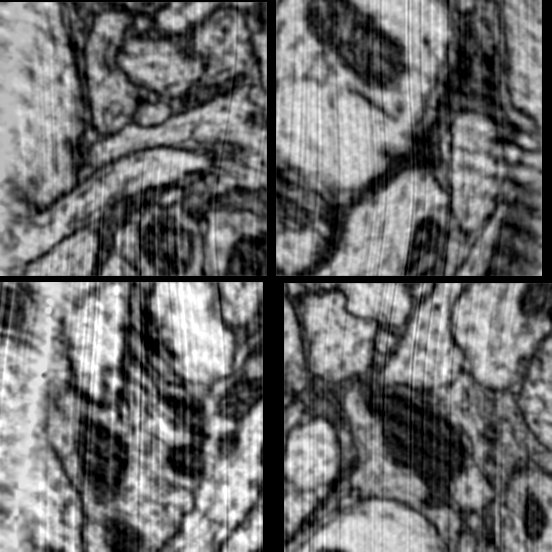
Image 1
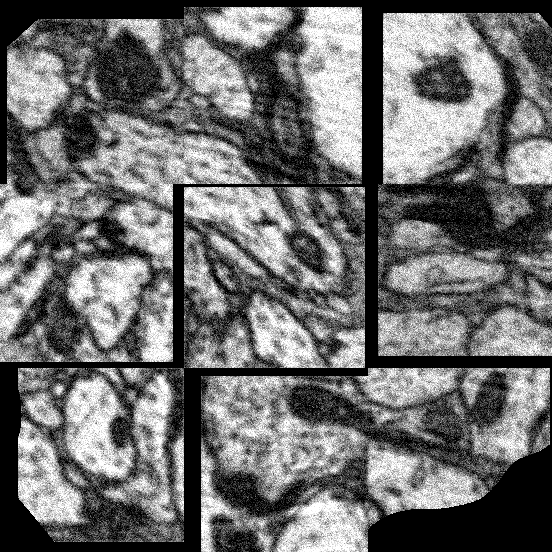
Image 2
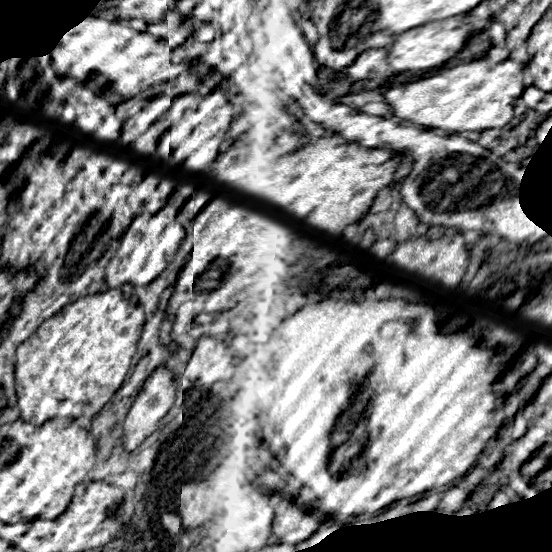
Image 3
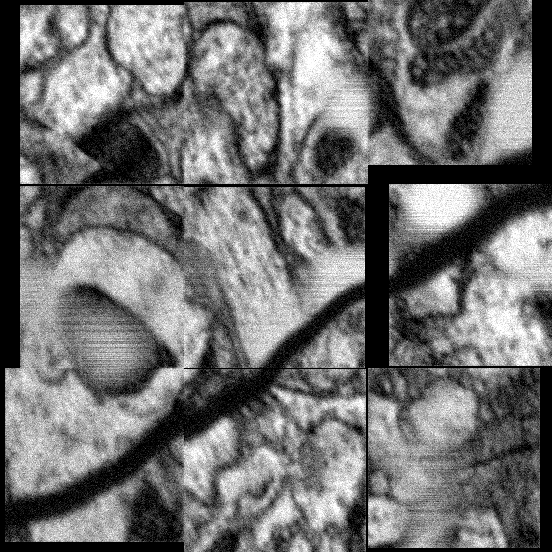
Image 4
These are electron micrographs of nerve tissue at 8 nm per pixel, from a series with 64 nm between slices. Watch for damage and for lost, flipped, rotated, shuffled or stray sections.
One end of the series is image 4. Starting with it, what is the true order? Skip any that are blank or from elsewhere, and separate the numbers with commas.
4, 1, 3, 2

